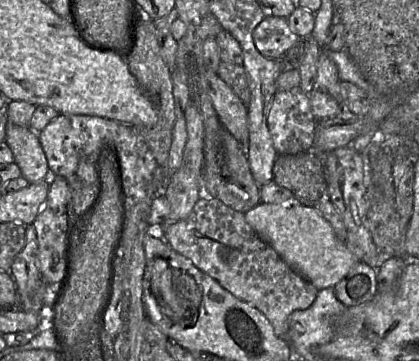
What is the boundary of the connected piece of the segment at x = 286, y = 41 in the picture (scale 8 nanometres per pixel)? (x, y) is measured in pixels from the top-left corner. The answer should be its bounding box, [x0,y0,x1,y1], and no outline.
[253,13,300,59]

